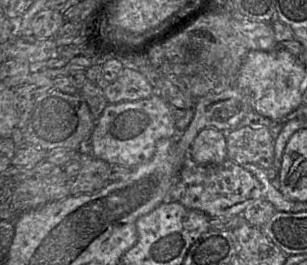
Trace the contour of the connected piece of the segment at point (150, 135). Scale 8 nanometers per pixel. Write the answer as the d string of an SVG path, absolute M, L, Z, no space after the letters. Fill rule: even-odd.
M158 94L147 99L108 104L96 120L89 140L89 152L109 165L135 168L155 154L157 142L177 137L173 108Z

